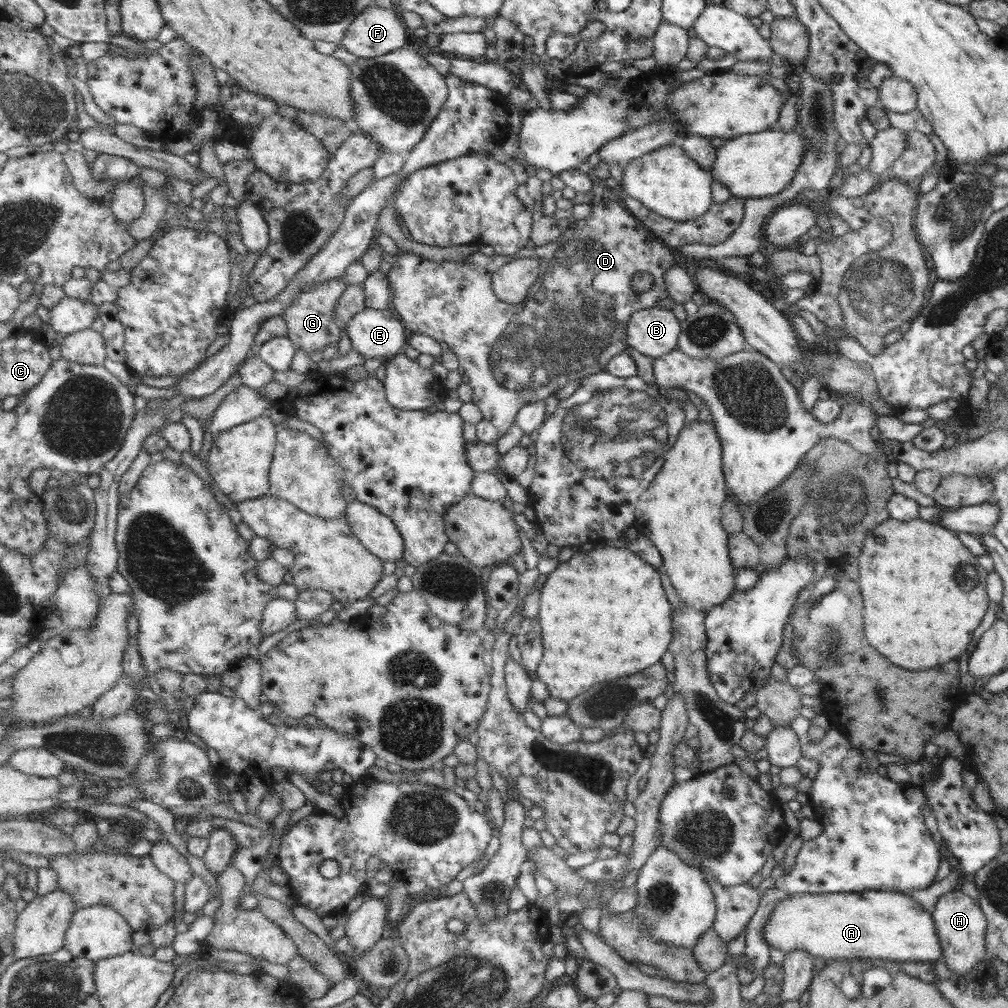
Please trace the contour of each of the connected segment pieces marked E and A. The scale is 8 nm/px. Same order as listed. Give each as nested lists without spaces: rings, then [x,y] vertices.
[[[366,307],[350,322],[347,330],[353,348],[366,358],[389,359],[409,346],[411,332],[393,307],[386,310]]]
[[[892,891],[782,895],[761,936],[772,949],[784,953],[804,950],[813,959],[822,958],[824,964],[856,958],[932,963],[942,958],[930,912],[912,897]]]

